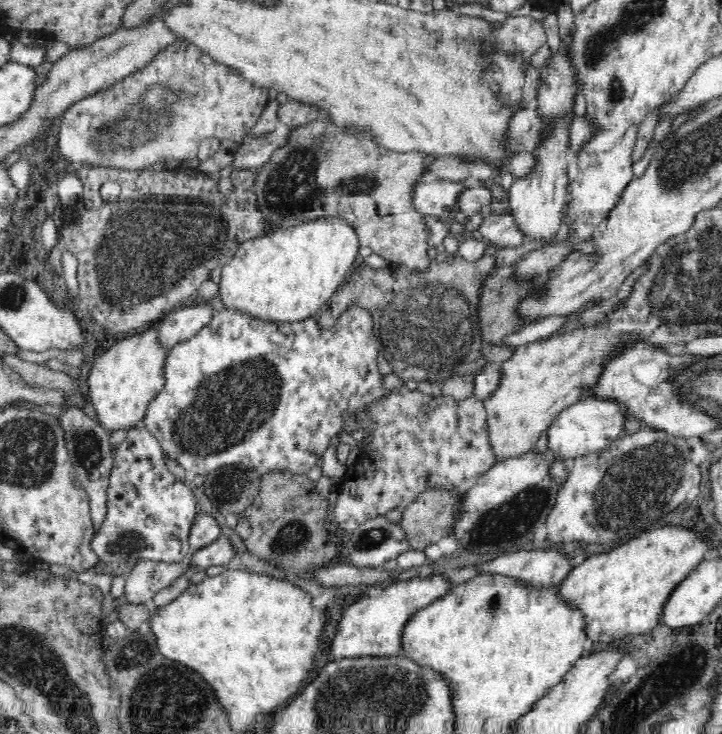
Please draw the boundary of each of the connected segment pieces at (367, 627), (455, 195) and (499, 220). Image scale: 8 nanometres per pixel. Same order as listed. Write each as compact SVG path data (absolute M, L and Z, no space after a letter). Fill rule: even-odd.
M444 574L416 576L408 580L390 582L381 595L373 598L361 596L343 610L332 638L330 658L358 658L364 656L394 656L403 653L404 626L418 610L430 606L446 596L454 584Z
M427 173L423 179L423 182L419 183L415 189L413 200L416 205L416 210L432 217L440 216L442 211L453 212L459 205L460 196L467 189L472 188L473 185L479 184L475 184L470 180L462 182L450 182L448 180L443 180L442 178L437 178L437 175L434 173Z
M498 214L498 216L489 215L484 218L480 225L480 232L484 234L486 240L500 244L500 246L520 246L527 237L523 229L516 223L514 215Z

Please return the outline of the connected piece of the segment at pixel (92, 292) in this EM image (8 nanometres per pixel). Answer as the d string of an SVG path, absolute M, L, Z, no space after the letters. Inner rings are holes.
M80 167L76 170L76 176L83 185L83 200L76 206L63 206L65 210L65 224L62 228L62 240L66 250L72 252L77 257L79 266L77 268L77 278L79 282L78 303L81 305L81 311L88 312L93 320L96 320L106 332L117 336L124 335L128 330L137 329L156 321L162 314L167 314L174 309L180 308L185 304L191 304L198 298L198 287L203 280L210 276L210 271L217 266L223 267L235 255L238 245L246 240L264 236L265 221L263 214L258 210L256 196L254 196L254 184L256 182L256 173L252 171L239 171L234 173L231 170L230 180L234 185L232 194L222 194L219 190L219 182L215 176L206 176L206 174L194 174L194 170L162 170L155 173L152 170L142 170L142 172L132 172L121 169L88 169ZM108 181L118 183L121 187L121 194L117 202L106 202L100 194L103 184Z

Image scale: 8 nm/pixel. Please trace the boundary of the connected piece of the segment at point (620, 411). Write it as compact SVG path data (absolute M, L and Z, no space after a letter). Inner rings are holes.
M590 394L573 405L567 406L547 428L549 444L560 457L573 460L576 457L605 450L614 441L618 441L626 430L628 409L614 398L600 398Z

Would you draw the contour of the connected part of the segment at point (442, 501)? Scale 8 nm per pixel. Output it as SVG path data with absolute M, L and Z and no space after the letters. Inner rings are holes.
M432 487L422 492L416 501L406 507L400 523L406 529L412 550L423 551L426 546L436 544L445 535L451 535L462 512L460 508L462 508L464 494L464 491L458 492L454 488Z

